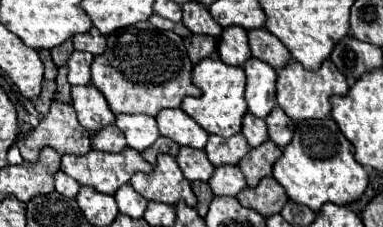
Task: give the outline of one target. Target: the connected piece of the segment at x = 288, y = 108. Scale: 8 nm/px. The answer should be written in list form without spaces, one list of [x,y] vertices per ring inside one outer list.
[[[295,59],[279,71],[277,77],[277,103],[279,107],[295,121],[305,119],[327,119],[331,115],[331,95],[345,95],[349,91],[349,85],[345,81],[345,75],[333,67],[331,61],[325,61],[319,71],[307,71],[297,63]]]

